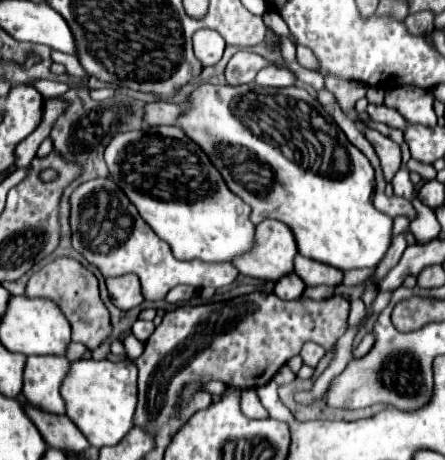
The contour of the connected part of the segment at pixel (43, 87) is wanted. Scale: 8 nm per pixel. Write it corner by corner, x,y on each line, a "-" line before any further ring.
37,81
35,83
35,89
45,97
45,99
49,99
49,97
59,97
59,95
63,95
63,93
67,93
69,91
69,85
65,85
65,83
57,83
57,81

